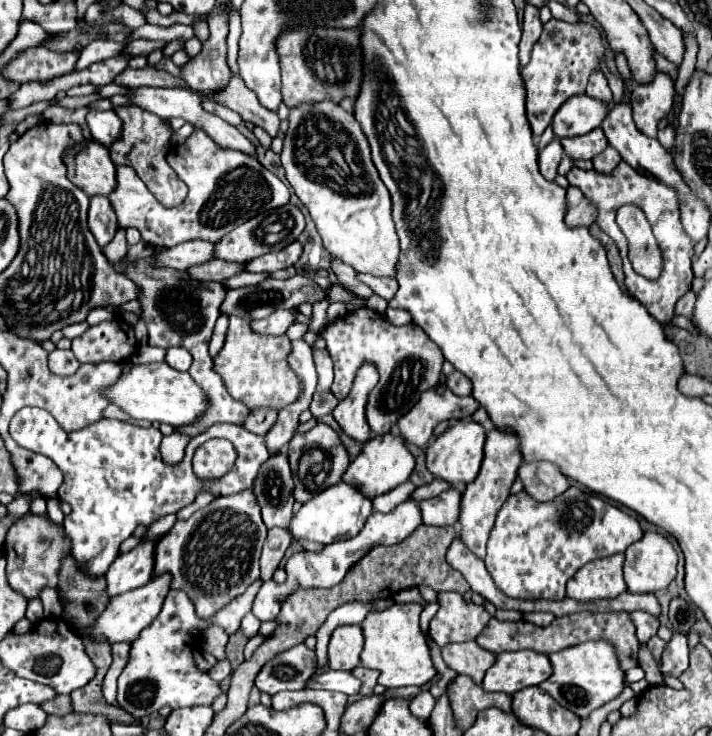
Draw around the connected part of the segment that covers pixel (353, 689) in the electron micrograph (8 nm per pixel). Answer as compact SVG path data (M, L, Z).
M326 670L320 676L312 676L306 682L306 686L308 688L320 688L320 690L336 690L336 692L344 692L344 694L352 696L352 694L358 694L360 680L354 678L346 670Z

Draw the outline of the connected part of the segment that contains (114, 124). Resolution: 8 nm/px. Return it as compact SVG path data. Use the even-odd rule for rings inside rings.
M92 110L88 112L86 122L94 140L106 148L110 148L110 144L114 144L114 140L118 140L118 136L122 134L122 120L114 110L106 110L106 112Z

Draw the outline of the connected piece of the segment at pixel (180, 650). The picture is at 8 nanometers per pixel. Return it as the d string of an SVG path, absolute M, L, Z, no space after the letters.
M262 580L250 584L250 588L242 596L236 596L230 604L226 604L226 608L220 608L214 616L210 616L210 620L202 620L194 612L194 604L188 600L186 592L170 590L162 612L132 642L128 664L118 678L118 706L130 712L134 718L156 714L162 706L170 706L172 710L210 706L212 700L222 694L222 690L220 684L208 676L208 672L202 672L196 666L194 650L198 650L198 642L190 634L190 630L206 630L208 626L220 626L226 630L226 634L234 634L240 628L242 618L252 610L252 602L260 586Z

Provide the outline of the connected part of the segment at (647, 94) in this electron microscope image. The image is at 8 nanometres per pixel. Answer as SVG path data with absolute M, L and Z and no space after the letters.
M658 72L650 84L638 84L632 92L632 112L634 122L646 136L656 136L658 120L664 118L674 104L674 80Z

